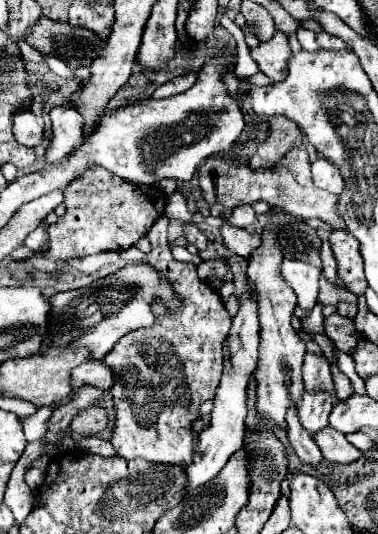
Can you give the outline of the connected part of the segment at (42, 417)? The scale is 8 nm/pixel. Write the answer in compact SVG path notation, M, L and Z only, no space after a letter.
M44 406L39 408L34 415L28 416L21 421L28 442L43 438L47 431L47 419L51 417L52 413L52 407Z

